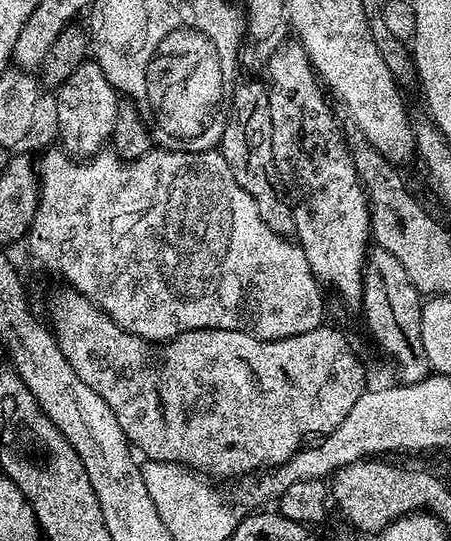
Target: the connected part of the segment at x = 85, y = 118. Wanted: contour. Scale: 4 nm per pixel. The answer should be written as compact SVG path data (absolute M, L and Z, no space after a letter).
M83 61L74 69L70 77L67 77L66 81L56 88L54 96L56 96L56 123L60 126L61 137L64 138L63 150L80 161L97 155L105 146L106 141L111 140L114 121L118 113L118 92L110 85L110 81L106 81L102 69L95 61Z

